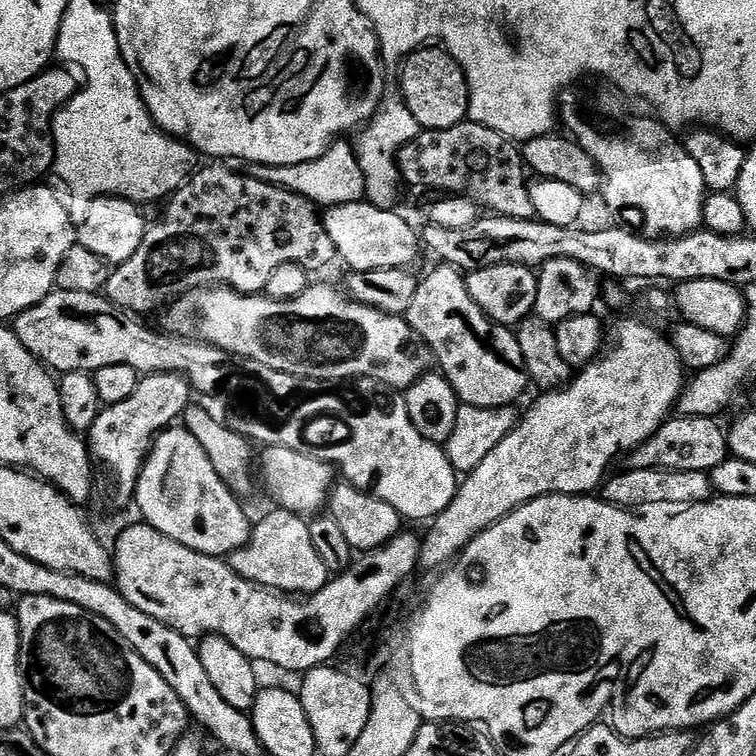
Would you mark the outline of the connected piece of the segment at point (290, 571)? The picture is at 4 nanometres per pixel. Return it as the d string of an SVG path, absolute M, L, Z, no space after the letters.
M274 508L253 525L248 543L227 557L228 565L240 577L274 592L294 596L312 595L328 584L330 573L310 539L308 524L295 512Z

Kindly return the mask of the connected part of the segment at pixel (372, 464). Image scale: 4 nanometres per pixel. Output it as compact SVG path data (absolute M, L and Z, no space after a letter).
M403 399L397 404L392 404L390 412L378 412L378 432L356 432L341 445L334 445L329 449L317 447L314 455L322 462L335 466L339 475L341 472L344 475L341 477L356 488L371 489L372 479L376 479L376 488L374 487L376 497L394 506L394 510L398 510L398 514L405 521L431 521L439 516L442 510L446 510L446 506L456 497L458 474L452 469L447 451L441 445L430 442L422 438L422 434L418 434L414 422L410 422L408 405Z

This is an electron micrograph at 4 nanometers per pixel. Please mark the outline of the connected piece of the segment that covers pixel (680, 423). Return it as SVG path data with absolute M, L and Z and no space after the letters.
M680 416L669 418L649 440L639 444L634 451L627 453L628 468L634 470L670 470L671 472L706 472L722 466L730 459L728 434L723 427L716 425L711 416Z

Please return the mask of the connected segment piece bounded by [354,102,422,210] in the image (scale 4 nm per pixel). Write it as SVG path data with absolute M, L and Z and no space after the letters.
M402 102L385 103L382 110L377 112L375 118L363 129L364 137L361 138L360 145L357 143L354 149L360 159L362 174L365 175L367 203L389 210L397 207L396 199L400 196L401 188L398 183L398 153L405 144L420 135L421 131L420 123Z

